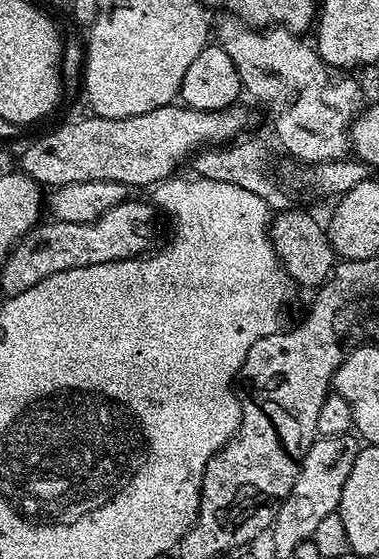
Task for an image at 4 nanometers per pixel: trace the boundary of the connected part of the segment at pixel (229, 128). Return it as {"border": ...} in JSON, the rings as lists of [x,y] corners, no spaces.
{"border":[[[168,105],[141,113],[137,117],[110,119],[94,113],[88,119],[75,119],[72,123],[63,123],[56,131],[35,139],[17,159],[22,174],[47,189],[73,185],[77,181],[117,181],[128,189],[135,187],[154,188],[156,183],[170,179],[183,162],[190,160],[196,153],[238,140],[247,127],[247,115],[242,106],[227,107],[224,111],[198,111],[186,105]]]}

